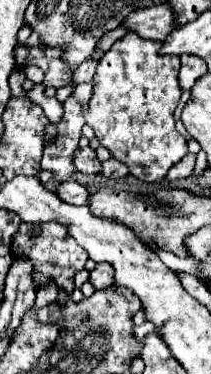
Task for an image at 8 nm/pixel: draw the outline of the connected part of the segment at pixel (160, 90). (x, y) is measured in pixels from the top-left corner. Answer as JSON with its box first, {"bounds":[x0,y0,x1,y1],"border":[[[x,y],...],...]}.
{"bounds":[85,33,187,183],"border":[[[127,33],[113,43],[93,77],[95,91],[85,117],[111,157],[125,163],[129,173],[145,183],[161,181],[167,171],[187,155],[185,137],[175,131],[173,119],[181,97],[177,81],[181,63],[175,55],[159,55],[159,49],[161,41],[141,39],[137,33]]]}

